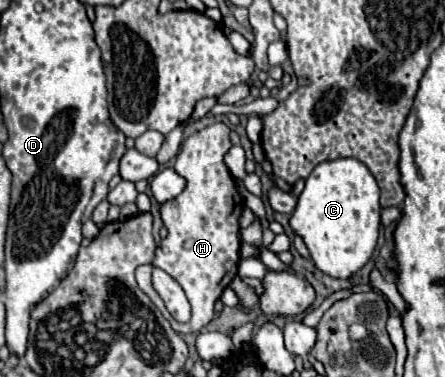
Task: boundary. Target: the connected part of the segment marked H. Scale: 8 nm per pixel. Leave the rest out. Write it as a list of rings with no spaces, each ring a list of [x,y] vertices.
[[[211,124],[209,128],[203,128],[195,134],[191,134],[179,148],[175,170],[187,180],[187,188],[173,200],[165,202],[161,206],[161,218],[167,226],[169,234],[167,238],[157,246],[155,258],[151,264],[143,264],[135,270],[135,278],[139,288],[149,296],[149,300],[161,310],[161,298],[152,287],[153,266],[159,266],[185,290],[193,316],[187,324],[177,324],[177,320],[171,318],[169,312],[163,312],[163,316],[169,320],[175,332],[189,334],[199,332],[213,320],[213,304],[221,296],[223,288],[229,286],[229,282],[237,274],[239,264],[239,216],[243,212],[243,200],[237,194],[233,176],[229,174],[223,156],[231,148],[229,140],[229,128],[225,124]]]

